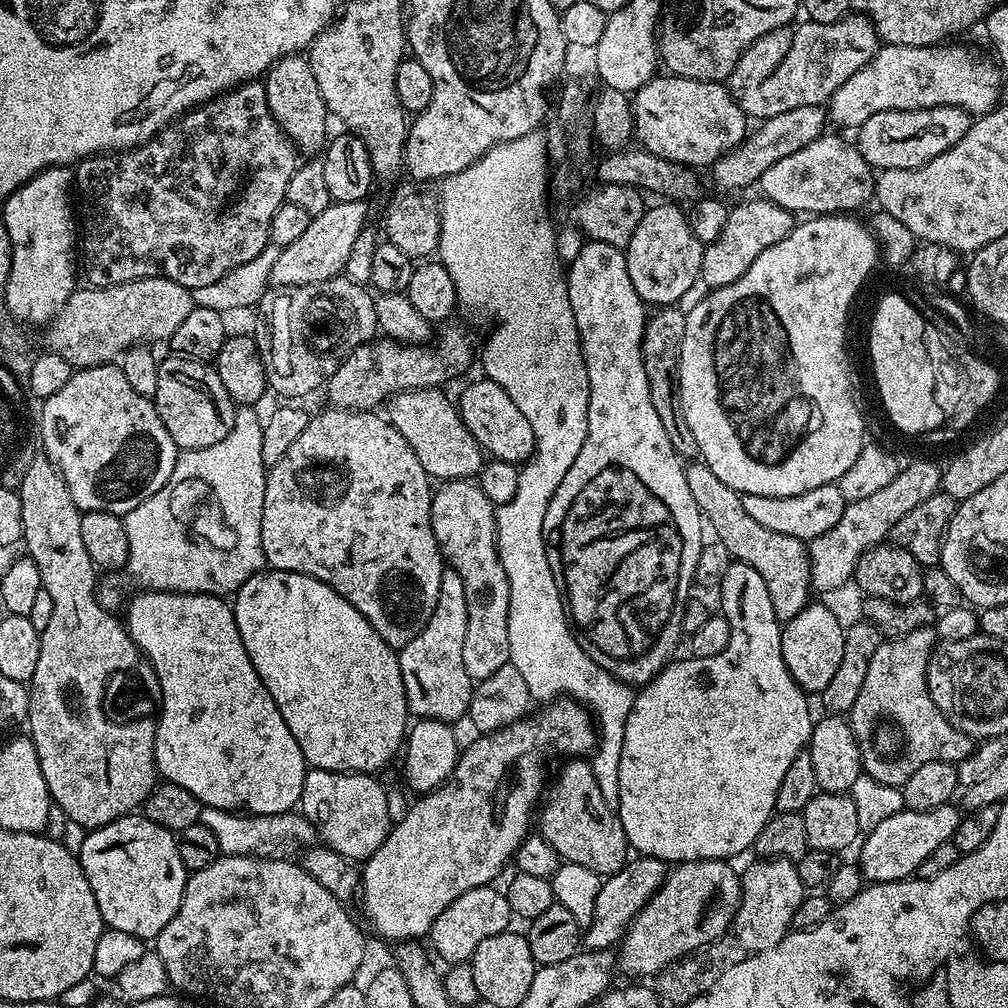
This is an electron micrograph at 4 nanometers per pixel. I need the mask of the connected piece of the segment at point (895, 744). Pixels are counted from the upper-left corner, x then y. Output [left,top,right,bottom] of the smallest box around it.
[850,627,972,788]

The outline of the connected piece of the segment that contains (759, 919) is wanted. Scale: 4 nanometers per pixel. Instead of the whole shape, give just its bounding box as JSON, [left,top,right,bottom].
[734,858,806,954]

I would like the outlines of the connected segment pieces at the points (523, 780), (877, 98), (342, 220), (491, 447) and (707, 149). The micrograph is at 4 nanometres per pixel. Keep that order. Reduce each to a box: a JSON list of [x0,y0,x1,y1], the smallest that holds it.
[[359,698,598,941],[830,42,1005,129],[271,200,369,284],[458,378,536,466],[631,74,750,169]]

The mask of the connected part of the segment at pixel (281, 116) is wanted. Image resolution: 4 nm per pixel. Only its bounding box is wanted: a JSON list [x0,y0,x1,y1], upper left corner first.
[262,54,330,153]

